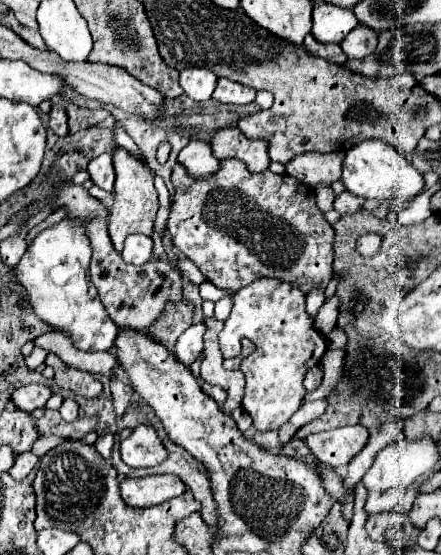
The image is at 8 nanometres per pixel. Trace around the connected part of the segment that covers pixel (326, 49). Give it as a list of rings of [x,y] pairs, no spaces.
[[[311,34],[305,36],[303,44],[305,44],[305,50],[309,50],[309,54],[313,54],[313,56],[325,58],[325,60],[329,60],[333,64],[347,62],[347,58],[345,58],[345,54],[343,54],[343,50],[341,50],[339,44],[321,44]]]

